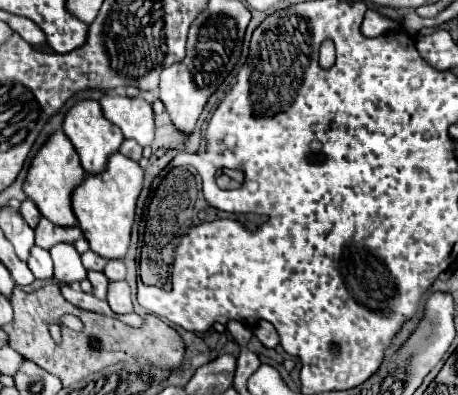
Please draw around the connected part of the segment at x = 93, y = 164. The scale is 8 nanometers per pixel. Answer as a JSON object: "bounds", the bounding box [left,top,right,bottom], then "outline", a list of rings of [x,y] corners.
{"bounds":[64,99,124,175],"outline":[[[84,99],[84,101],[76,103],[76,105],[68,111],[68,115],[66,115],[66,119],[64,119],[64,133],[70,137],[72,145],[76,147],[76,151],[78,151],[78,155],[80,155],[82,167],[84,167],[90,175],[100,175],[100,173],[106,169],[108,159],[110,159],[114,153],[118,153],[118,149],[120,149],[120,145],[122,145],[122,141],[124,141],[122,131],[120,131],[114,123],[110,123],[108,119],[104,119],[104,113],[102,113],[100,103],[94,101],[94,99]]]}

